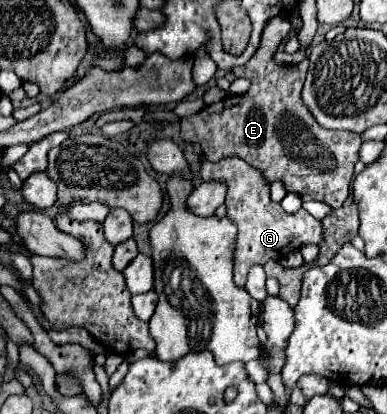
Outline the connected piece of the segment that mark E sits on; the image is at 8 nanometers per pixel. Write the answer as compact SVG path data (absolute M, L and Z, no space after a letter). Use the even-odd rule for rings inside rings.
M273 17L263 29L261 45L253 59L249 59L241 67L233 67L237 77L251 79L251 87L245 95L229 95L219 103L207 105L199 113L181 119L181 139L187 143L199 143L205 159L219 161L223 157L237 155L249 165L263 171L267 181L283 179L287 191L295 191L303 197L303 201L323 201L333 209L341 207L349 197L349 185L353 179L353 165L357 163L357 153L361 145L361 137L351 131L331 131L317 125L311 117L309 109L301 101L301 87L305 81L305 73L309 61L303 59L297 65L277 65L273 63L274 50L288 36L291 24L287 17ZM291 119L293 123L285 123L287 131L281 129L281 121ZM301 127L305 129L305 147L285 145L285 139L301 137Z

